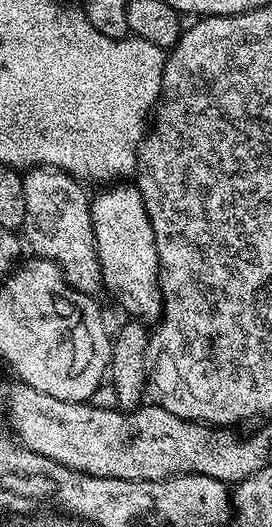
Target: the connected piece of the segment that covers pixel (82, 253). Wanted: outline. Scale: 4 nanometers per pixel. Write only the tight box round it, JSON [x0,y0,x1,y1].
[21,166,103,296]

